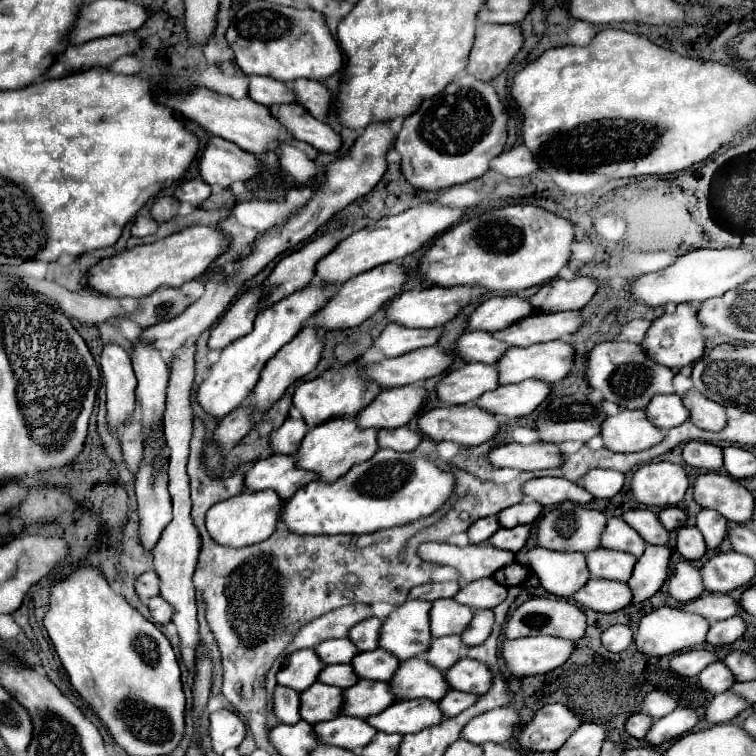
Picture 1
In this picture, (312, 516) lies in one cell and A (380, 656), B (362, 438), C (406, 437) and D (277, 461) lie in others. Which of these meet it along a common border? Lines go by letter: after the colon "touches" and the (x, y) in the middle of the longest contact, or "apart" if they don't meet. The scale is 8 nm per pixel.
A: apart
B: touches (347, 470)
C: touches (397, 451)
D: touches (299, 489)

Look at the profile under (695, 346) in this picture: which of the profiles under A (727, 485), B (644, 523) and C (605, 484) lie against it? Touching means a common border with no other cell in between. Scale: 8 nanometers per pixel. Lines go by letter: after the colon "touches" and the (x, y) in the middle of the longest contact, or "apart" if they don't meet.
A: apart
B: apart
C: apart

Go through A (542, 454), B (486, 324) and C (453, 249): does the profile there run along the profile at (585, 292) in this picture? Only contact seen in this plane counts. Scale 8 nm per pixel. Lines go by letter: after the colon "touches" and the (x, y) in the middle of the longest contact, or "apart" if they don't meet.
A: apart
B: touches (531, 304)
C: touches (549, 280)

